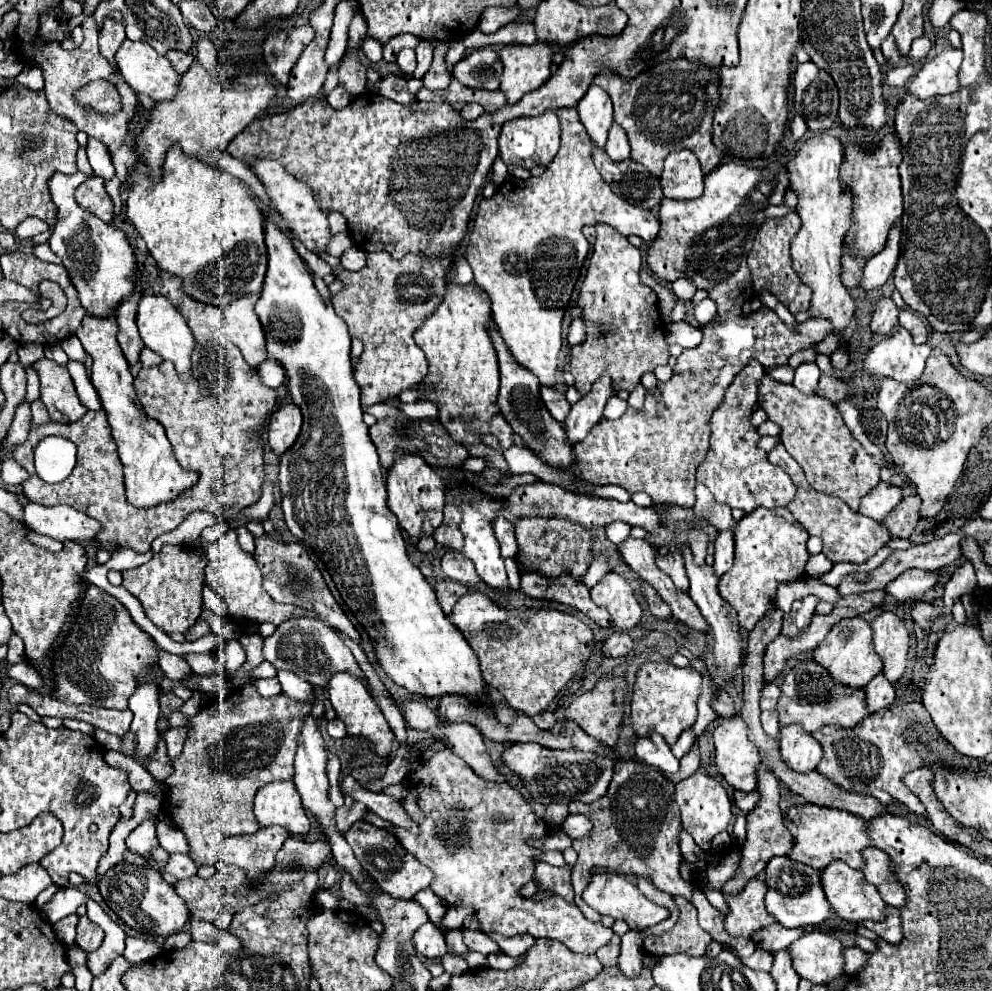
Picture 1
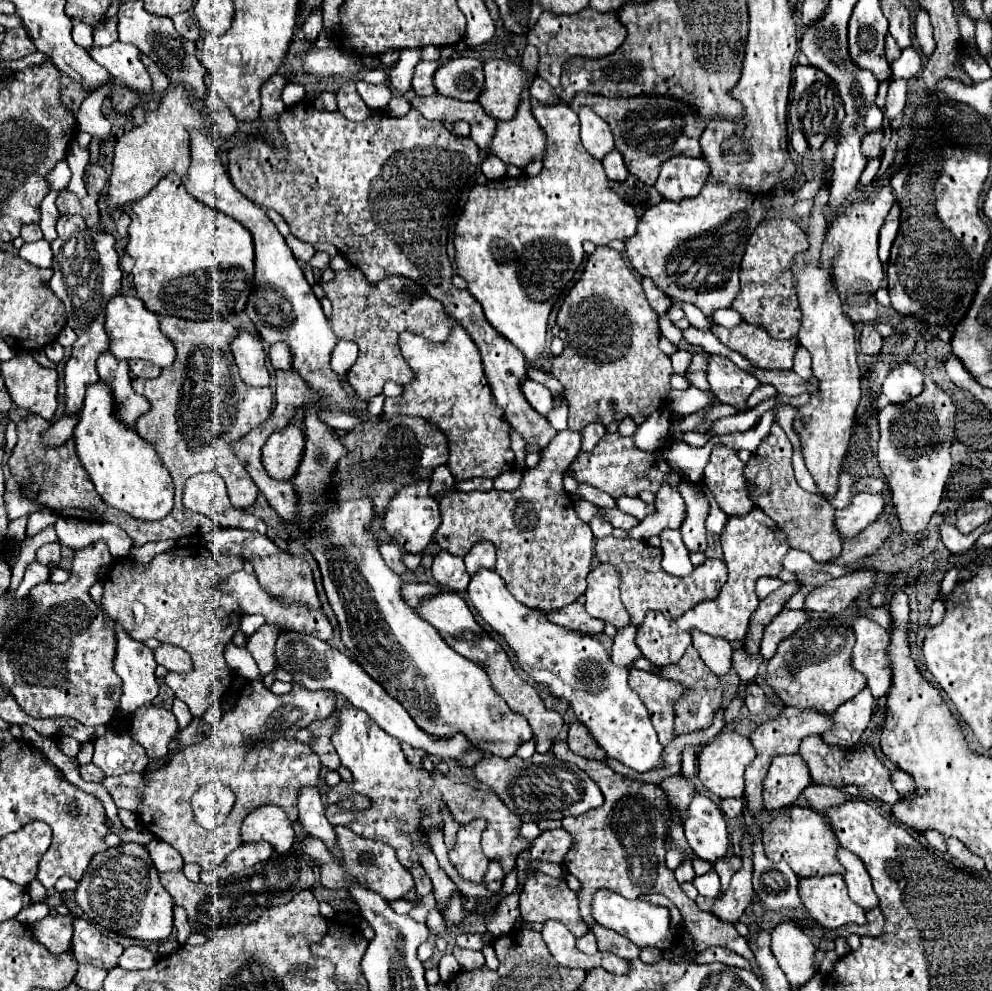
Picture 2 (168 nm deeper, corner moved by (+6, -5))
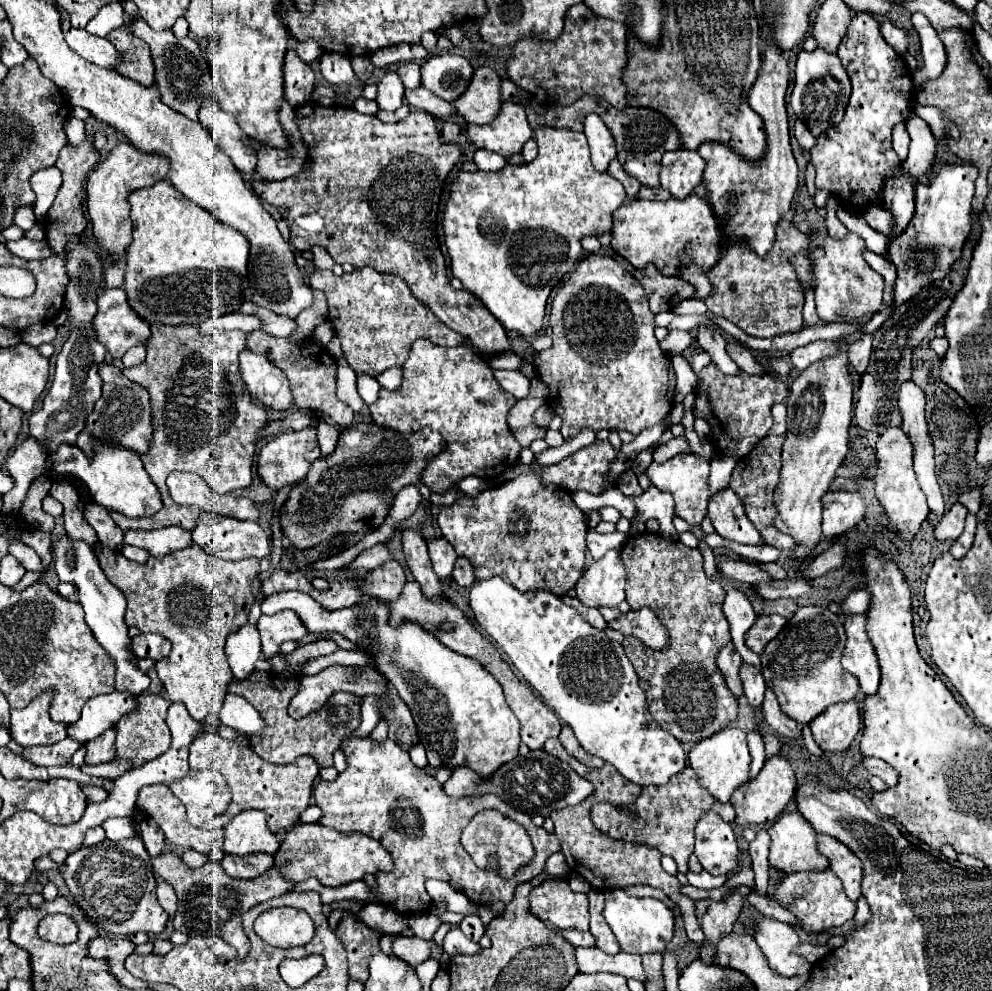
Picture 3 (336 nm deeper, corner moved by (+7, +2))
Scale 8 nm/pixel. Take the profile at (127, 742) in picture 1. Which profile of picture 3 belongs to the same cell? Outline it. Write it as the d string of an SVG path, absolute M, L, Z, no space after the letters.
M113 728L85 742L85 764L103 764L113 760L115 760L115 730Z

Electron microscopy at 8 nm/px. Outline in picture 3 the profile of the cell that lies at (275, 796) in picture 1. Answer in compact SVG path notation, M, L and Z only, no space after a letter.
M245 810L237 814L225 826L225 854L233 856L251 856L251 854L275 854L279 850L279 842L275 834L267 828L265 812L261 810Z

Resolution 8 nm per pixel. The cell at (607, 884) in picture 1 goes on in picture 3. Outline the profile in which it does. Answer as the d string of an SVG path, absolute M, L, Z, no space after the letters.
M607 890L605 892L605 910L603 916L617 936L621 950L629 954L649 954L663 952L673 938L675 932L675 916L673 910L667 908L661 900L655 898L633 898L623 890Z

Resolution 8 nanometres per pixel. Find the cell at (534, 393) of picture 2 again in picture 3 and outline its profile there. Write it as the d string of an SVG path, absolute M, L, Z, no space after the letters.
M495 370L495 380L499 382L499 386L513 394L517 400L525 398L529 394L529 380L521 374L521 372L515 372L515 370Z

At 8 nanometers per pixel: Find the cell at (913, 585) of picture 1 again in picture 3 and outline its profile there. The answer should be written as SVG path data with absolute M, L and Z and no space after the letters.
M855 590L855 592L851 592L851 594L841 602L839 614L845 614L845 616L847 616L847 614L865 614L869 602L871 602L869 592L865 592L865 590Z

